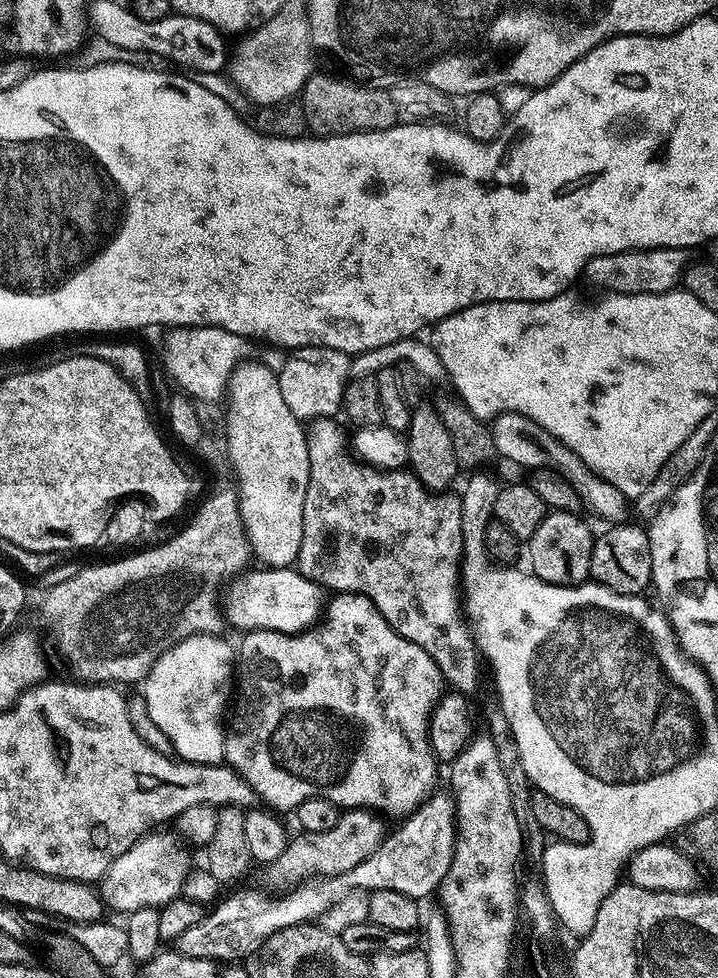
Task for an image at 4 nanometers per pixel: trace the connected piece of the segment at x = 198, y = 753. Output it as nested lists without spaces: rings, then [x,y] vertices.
[[[191,635],[183,639],[154,664],[144,681],[151,718],[163,737],[178,748],[176,754],[181,761],[214,760],[218,764],[224,760],[224,723],[236,668],[233,647],[231,650],[222,639],[219,635]]]

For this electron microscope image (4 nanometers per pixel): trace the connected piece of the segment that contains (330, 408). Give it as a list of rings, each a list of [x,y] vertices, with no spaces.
[[[308,345],[291,351],[278,371],[279,389],[286,406],[299,416],[337,415],[343,407],[345,388],[351,379],[349,374],[351,363],[352,358],[349,353],[330,347]]]

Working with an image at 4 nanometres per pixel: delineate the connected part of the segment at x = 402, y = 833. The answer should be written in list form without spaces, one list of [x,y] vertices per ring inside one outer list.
[[[436,790],[429,798],[413,812],[403,817],[401,826],[397,832],[389,831],[386,839],[366,858],[362,866],[364,872],[365,889],[374,888],[398,888],[401,890],[416,890],[412,888],[432,888],[439,889],[441,882],[446,878],[446,870],[450,870],[450,862],[454,858],[456,849],[456,802],[447,791]]]

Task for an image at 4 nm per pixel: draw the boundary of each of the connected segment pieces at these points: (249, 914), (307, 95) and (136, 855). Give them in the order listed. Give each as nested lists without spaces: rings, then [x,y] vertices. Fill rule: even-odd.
[[[338,874],[337,876],[322,876],[319,878],[309,878],[309,879],[295,885],[295,887],[293,887],[291,889],[291,891],[289,891],[289,892],[292,892],[289,894],[289,896],[280,896],[277,898],[277,900],[271,900],[270,897],[263,896],[263,894],[260,892],[242,892],[240,894],[234,895],[232,898],[226,899],[224,902],[222,900],[220,903],[217,903],[215,905],[215,907],[213,907],[211,909],[211,911],[209,911],[209,912],[212,912],[212,911],[213,912],[210,913],[209,916],[207,913],[207,916],[206,916],[206,952],[207,952],[207,955],[212,958],[219,958],[218,956],[232,956],[235,954],[235,952],[241,952],[241,954],[247,954],[247,953],[253,951],[253,949],[255,949],[257,944],[261,944],[262,941],[265,940],[265,938],[267,938],[267,936],[284,934],[290,926],[307,925],[308,924],[307,920],[318,919],[319,916],[323,914],[323,912],[330,911],[331,908],[335,906],[335,904],[344,904],[345,903],[345,905],[347,905],[350,900],[350,892],[349,892],[349,896],[348,896],[348,882],[350,882],[349,874]]]
[[[313,74],[305,79],[298,100],[302,105],[303,123],[304,120],[308,123],[307,131],[311,135],[345,136],[351,132],[378,132],[397,124],[391,91],[341,76]]]
[[[152,830],[141,836],[100,877],[100,899],[111,911],[113,908],[116,912],[129,914],[143,908],[161,909],[183,893],[188,873],[184,871],[184,864],[176,860],[176,853],[182,847],[181,841],[175,831],[160,831],[164,830]]]

